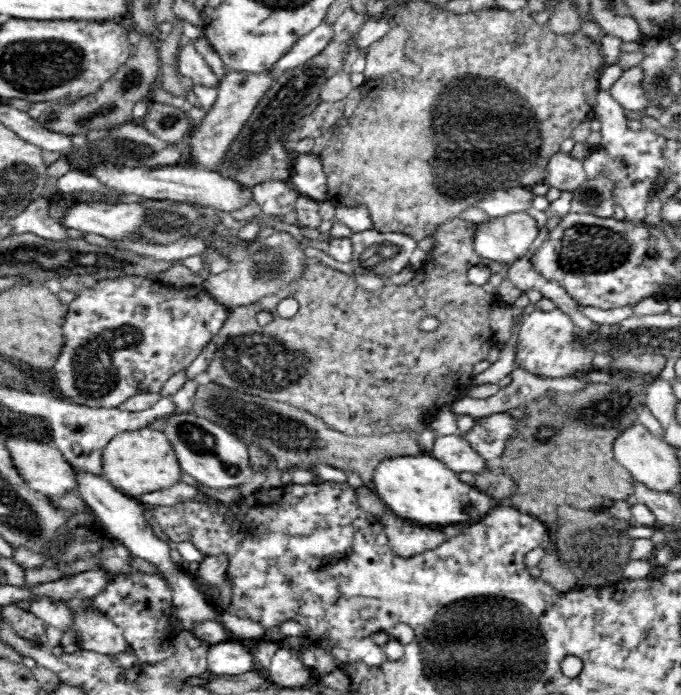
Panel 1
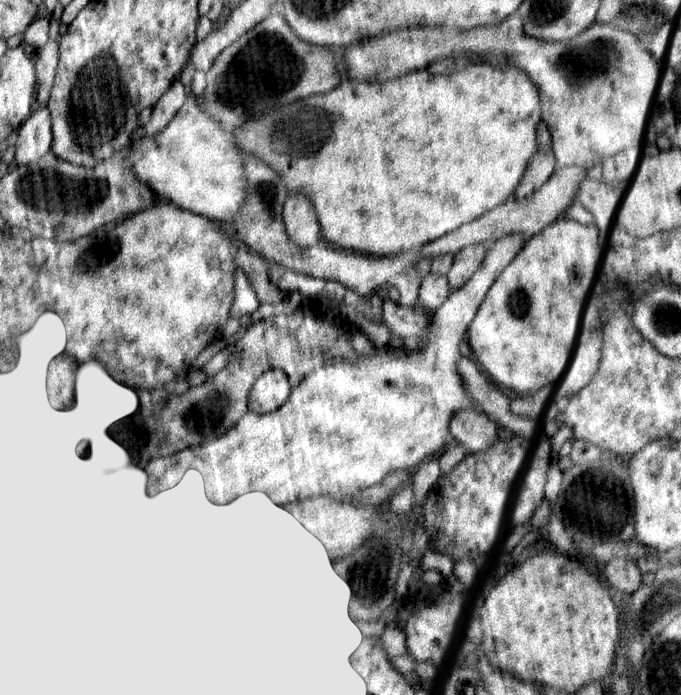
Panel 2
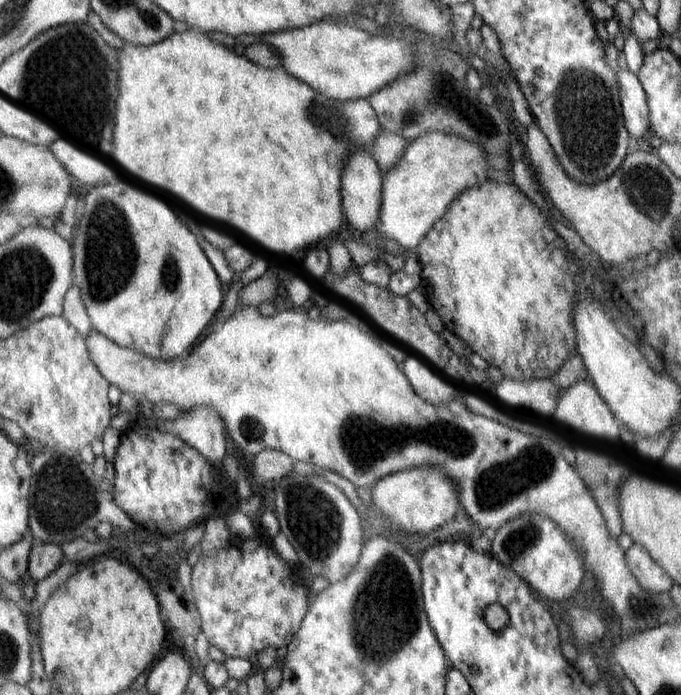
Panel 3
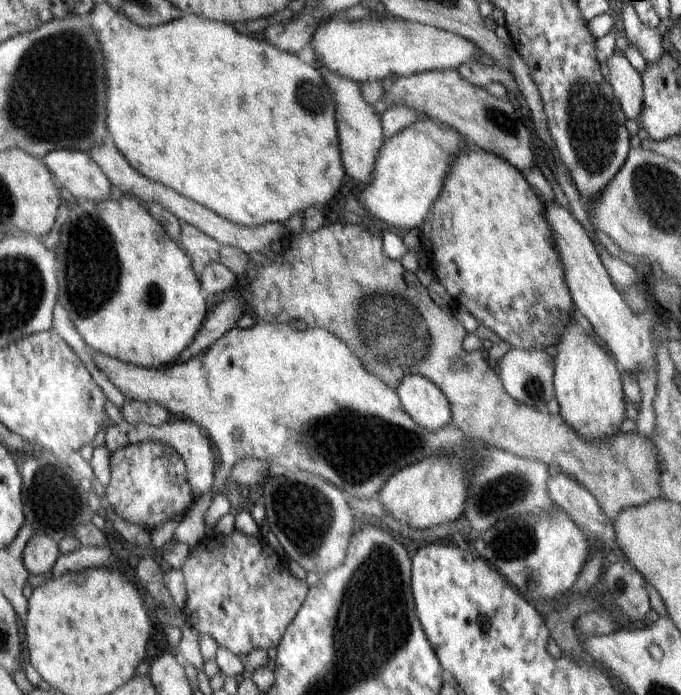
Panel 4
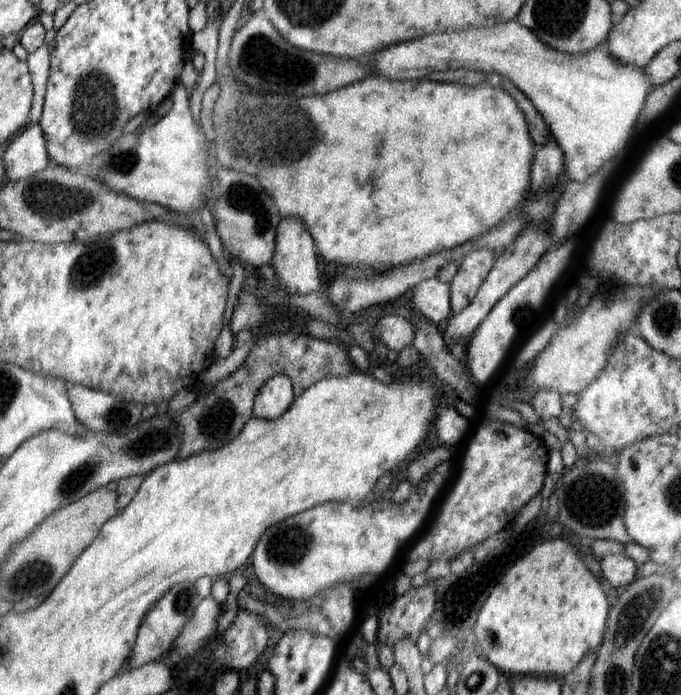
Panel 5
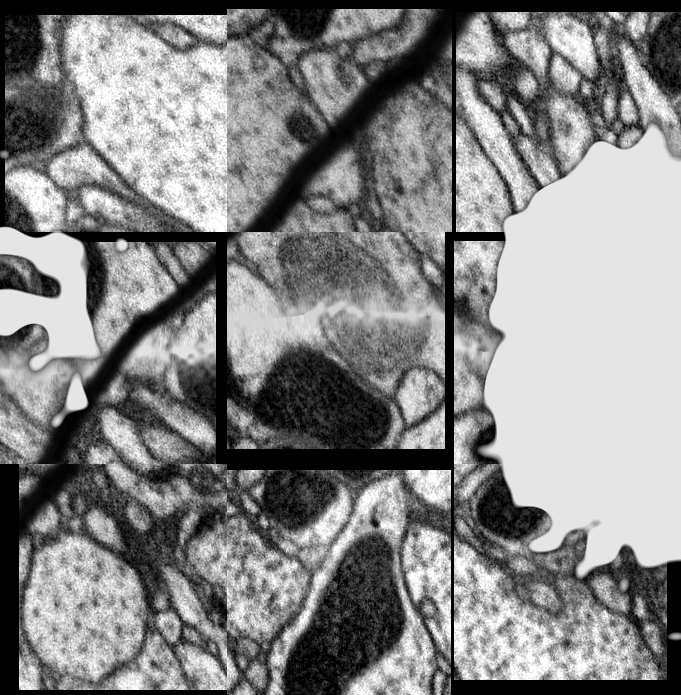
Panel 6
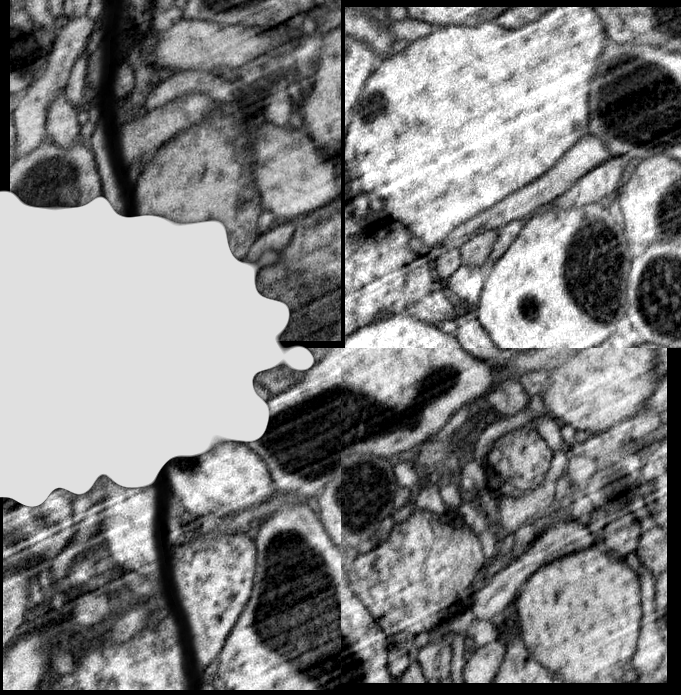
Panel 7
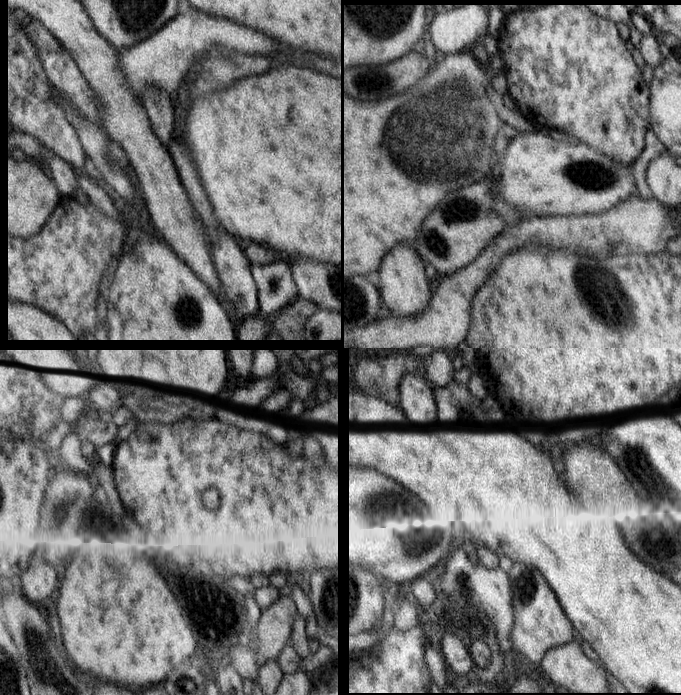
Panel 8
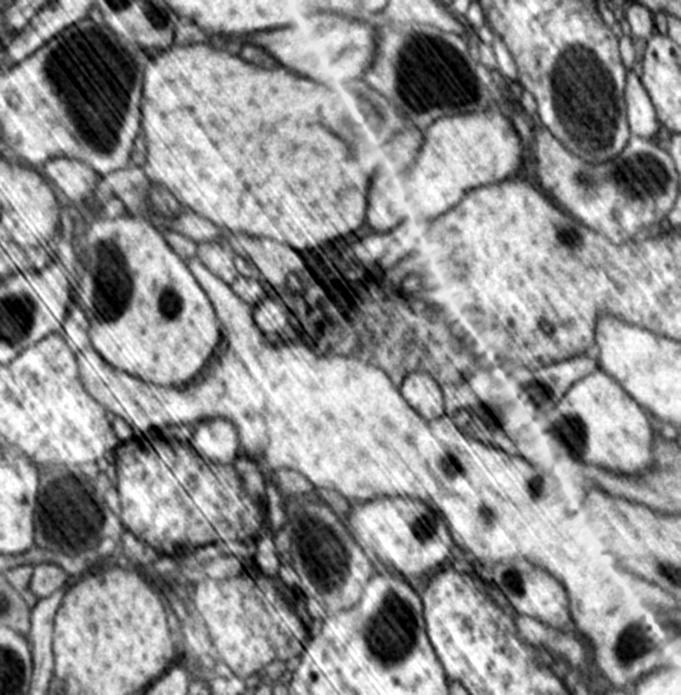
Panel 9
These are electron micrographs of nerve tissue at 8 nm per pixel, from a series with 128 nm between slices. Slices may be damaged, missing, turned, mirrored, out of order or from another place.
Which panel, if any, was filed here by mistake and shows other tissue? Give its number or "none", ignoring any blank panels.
1

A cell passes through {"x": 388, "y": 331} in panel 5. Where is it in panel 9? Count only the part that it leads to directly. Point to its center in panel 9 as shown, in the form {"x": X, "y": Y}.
{"x": 270, "y": 317}

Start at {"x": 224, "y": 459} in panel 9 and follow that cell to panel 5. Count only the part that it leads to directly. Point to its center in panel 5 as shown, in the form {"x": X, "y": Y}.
{"x": 451, "y": 429}

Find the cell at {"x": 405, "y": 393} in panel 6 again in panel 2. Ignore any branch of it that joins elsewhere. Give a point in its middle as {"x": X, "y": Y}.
{"x": 271, "y": 390}

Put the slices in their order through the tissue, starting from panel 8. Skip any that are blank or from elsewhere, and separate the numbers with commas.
8, 5, 2, 9, 3, 4, 7, 6

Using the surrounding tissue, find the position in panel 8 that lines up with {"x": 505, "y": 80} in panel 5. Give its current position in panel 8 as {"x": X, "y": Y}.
{"x": 194, "y": 66}

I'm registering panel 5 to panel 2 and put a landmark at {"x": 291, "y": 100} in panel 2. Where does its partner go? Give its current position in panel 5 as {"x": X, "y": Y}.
{"x": 290, "y": 102}

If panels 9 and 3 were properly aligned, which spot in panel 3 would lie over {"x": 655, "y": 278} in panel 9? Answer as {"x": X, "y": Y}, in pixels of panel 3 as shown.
{"x": 652, "y": 298}

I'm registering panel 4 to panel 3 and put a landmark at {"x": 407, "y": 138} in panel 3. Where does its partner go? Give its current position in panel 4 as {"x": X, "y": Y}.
{"x": 415, "y": 122}

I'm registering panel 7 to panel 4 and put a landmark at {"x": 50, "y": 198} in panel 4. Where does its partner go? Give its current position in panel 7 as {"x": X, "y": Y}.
{"x": 630, "y": 205}

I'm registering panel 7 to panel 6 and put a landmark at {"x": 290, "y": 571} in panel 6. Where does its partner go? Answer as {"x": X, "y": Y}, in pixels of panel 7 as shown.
{"x": 363, "y": 560}

